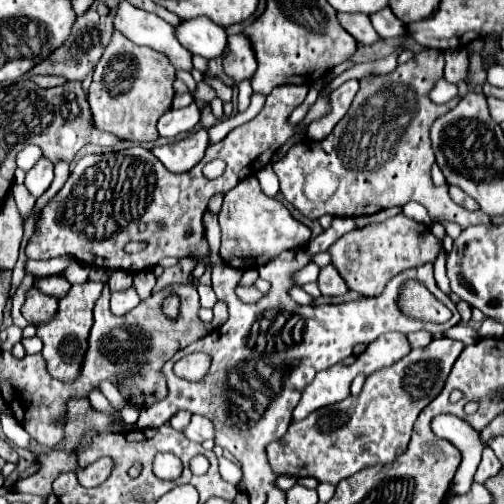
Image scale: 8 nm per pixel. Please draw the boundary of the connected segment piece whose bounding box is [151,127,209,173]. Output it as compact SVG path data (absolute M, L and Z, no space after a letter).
M205 127L197 129L195 133L167 145L157 145L151 149L151 153L169 169L175 173L189 171L195 167L209 147L209 133Z

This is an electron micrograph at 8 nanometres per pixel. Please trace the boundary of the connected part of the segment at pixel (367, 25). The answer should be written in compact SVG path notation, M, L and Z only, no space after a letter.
M337 13L337 19L339 19L339 25L343 29L347 29L347 33L351 33L359 43L371 45L371 43L379 41L379 35L375 33L375 29L373 29L367 15L359 15L359 13L343 15L343 13Z

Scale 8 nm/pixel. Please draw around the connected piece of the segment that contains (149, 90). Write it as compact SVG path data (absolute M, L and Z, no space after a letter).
M115 31L95 67L93 83L89 87L95 125L123 141L143 143L159 139L157 121L165 111L171 109L175 95L173 81L175 67L171 67L171 61L163 53L151 47L139 47Z

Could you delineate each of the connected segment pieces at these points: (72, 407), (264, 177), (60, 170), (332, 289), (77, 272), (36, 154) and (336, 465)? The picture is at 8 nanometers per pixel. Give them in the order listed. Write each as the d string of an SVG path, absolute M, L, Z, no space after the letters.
M73 398L67 403L67 423L65 427L65 439L55 449L71 451L80 442L81 437L88 431L103 433L113 427L119 419L119 411L113 415L107 415L91 408L87 399Z
M271 165L263 167L263 169L257 173L257 179L259 179L259 183L261 183L261 189L263 189L269 197L275 197L275 195L279 193L279 179L277 179L277 175L275 175L275 171L273 171Z
M61 161L61 163L55 163L55 179L53 179L53 183L51 183L51 187L37 199L37 203L35 203L35 209L37 209L37 215L35 215L35 219L39 217L39 211L41 211L41 207L53 197L53 195L57 195L59 193L59 189L63 187L63 183L67 181L67 177L69 177L69 161Z
M327 265L321 269L317 285L321 289L321 295L327 295L327 297L341 297L349 291L347 283L341 279L341 275L333 265Z
M73 261L73 263L61 273L61 277L63 277L65 281L69 281L71 285L75 285L75 283L83 283L83 281L87 281L89 271L91 271L91 269L87 269L87 265L79 265L77 261Z
M27 145L27 147L23 147L23 151L19 151L19 155L17 155L17 167L23 169L23 171L29 171L29 169L37 163L37 159L39 159L41 155L43 155L43 153L41 153L41 149L39 149L37 145Z
M449 337L433 339L423 349L413 349L397 363L377 371L377 387L363 387L359 395L321 407L303 421L291 423L283 439L266 448L268 462L275 475L315 477L337 485L367 465L391 463L405 453L413 423L421 409L429 405L443 389L447 375L463 351L461 341Z

